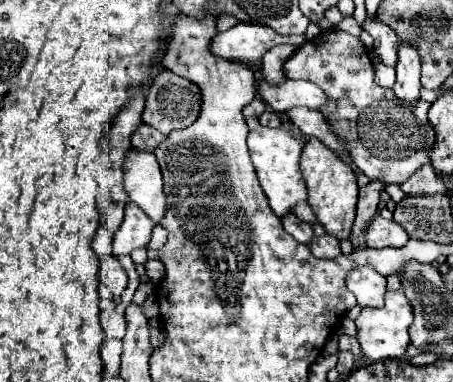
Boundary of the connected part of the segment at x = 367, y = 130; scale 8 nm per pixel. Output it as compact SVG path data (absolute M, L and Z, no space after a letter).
M338 29L316 37L298 47L284 63L284 75L312 81L326 93L328 101L320 111L334 129L334 135L342 137L354 165L366 177L402 185L420 165L430 163L428 153L434 143L434 131L426 119L428 103L402 105L392 89L378 87L374 83L374 65L358 37Z

